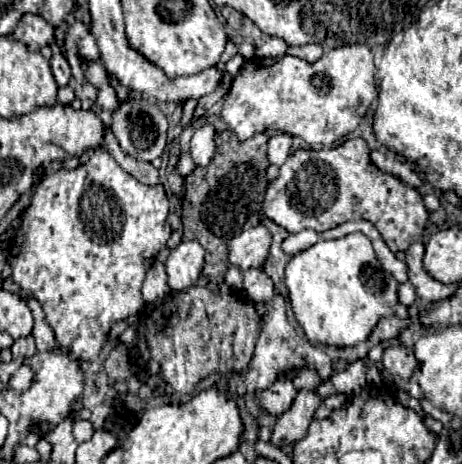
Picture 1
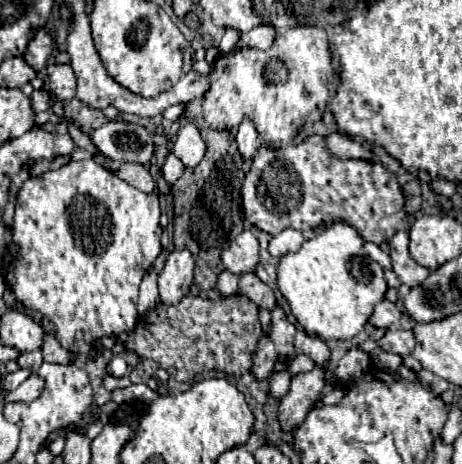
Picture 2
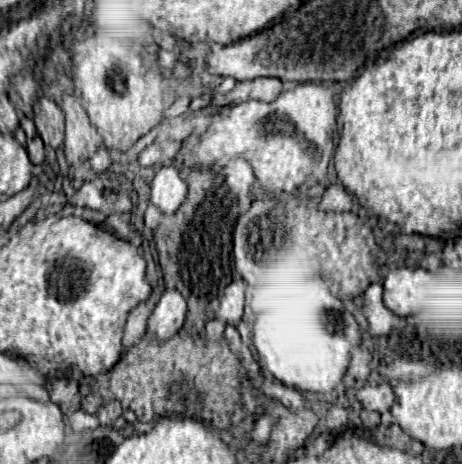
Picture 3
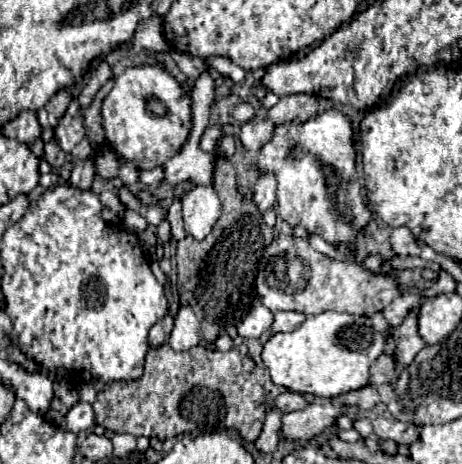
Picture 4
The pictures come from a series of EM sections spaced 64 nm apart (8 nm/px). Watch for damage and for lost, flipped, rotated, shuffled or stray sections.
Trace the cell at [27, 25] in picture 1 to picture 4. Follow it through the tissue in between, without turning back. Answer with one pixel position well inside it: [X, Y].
[27, 126]

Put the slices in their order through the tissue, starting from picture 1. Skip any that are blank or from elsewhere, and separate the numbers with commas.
1, 2, 3, 4

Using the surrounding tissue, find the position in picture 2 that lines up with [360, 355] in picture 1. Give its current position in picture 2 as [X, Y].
[359, 343]

